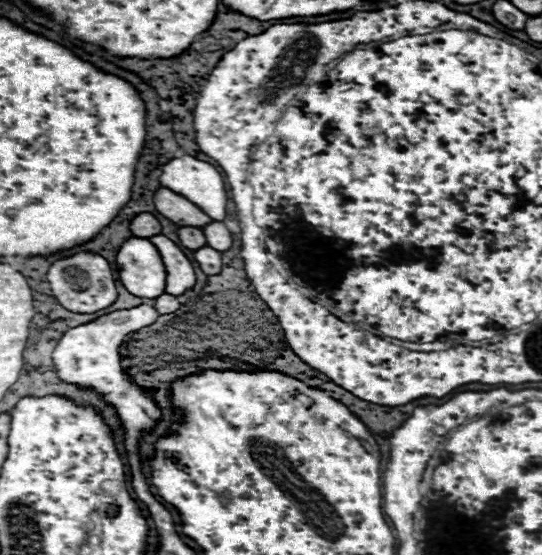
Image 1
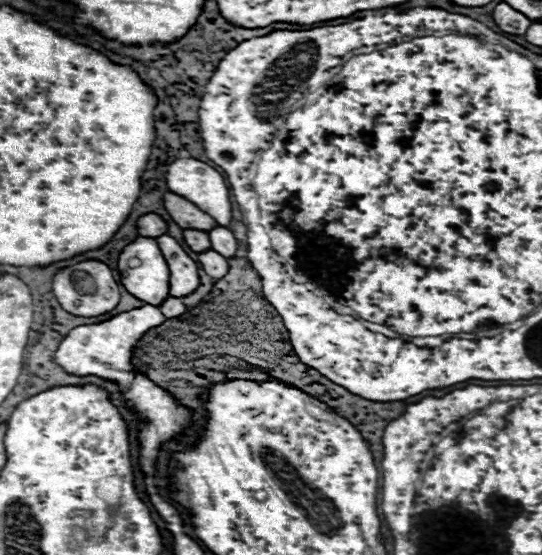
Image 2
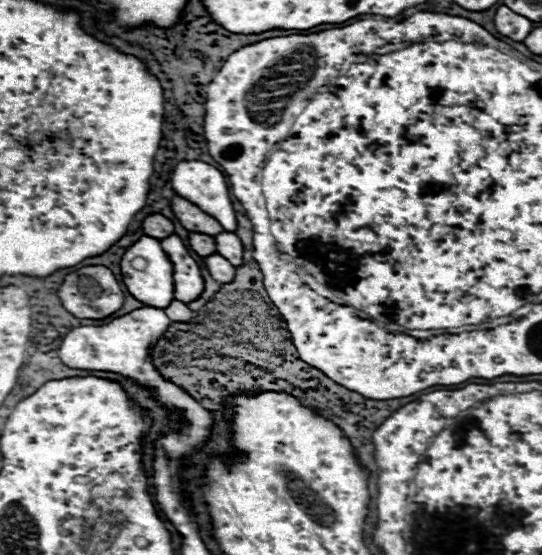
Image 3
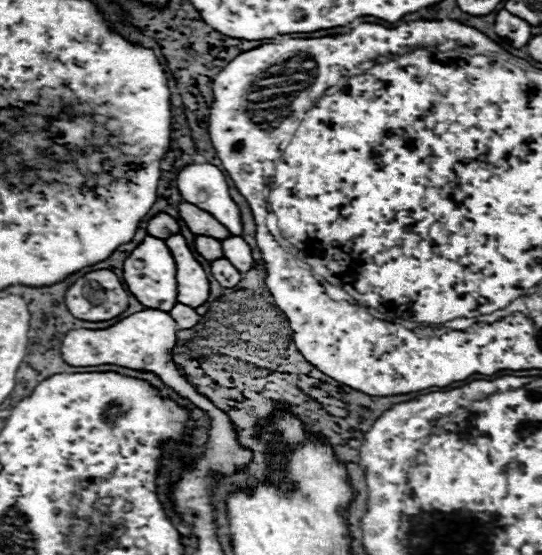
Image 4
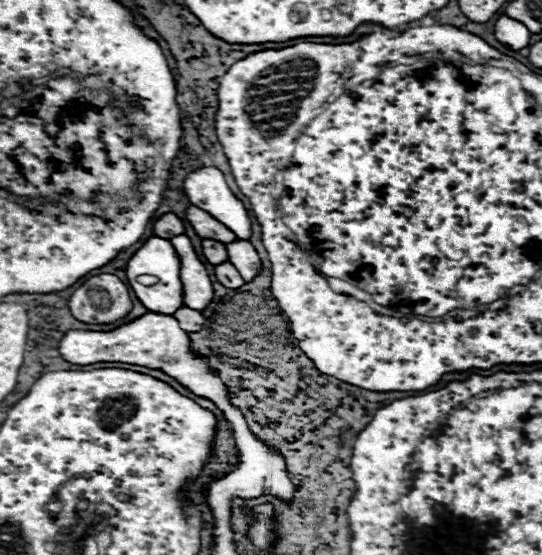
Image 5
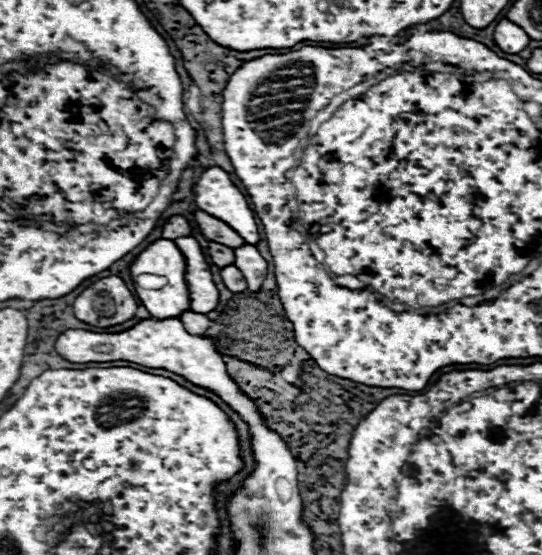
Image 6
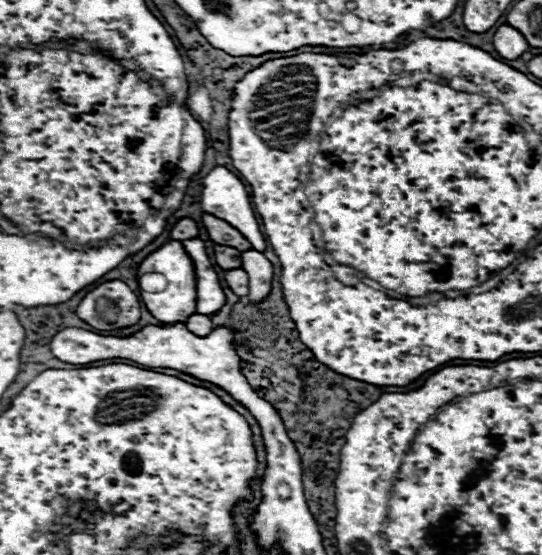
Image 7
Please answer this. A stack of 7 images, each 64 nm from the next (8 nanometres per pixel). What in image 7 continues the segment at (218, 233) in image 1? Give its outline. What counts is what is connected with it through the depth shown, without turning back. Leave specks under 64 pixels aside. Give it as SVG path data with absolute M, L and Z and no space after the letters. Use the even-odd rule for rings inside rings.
M248 250L242 254L242 270L250 274L248 300L254 304L260 304L264 298L268 298L272 290L274 266L264 254L258 254L258 250Z

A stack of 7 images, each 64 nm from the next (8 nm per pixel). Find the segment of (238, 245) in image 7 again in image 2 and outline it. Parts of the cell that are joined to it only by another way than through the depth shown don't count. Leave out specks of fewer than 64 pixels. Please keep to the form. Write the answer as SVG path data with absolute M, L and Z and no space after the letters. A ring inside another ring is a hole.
M174 192L164 194L164 206L166 206L168 214L172 216L172 220L184 230L210 232L212 228L218 226L218 222L212 216L208 216L198 206L194 206L192 202L188 202L186 198L182 198Z

